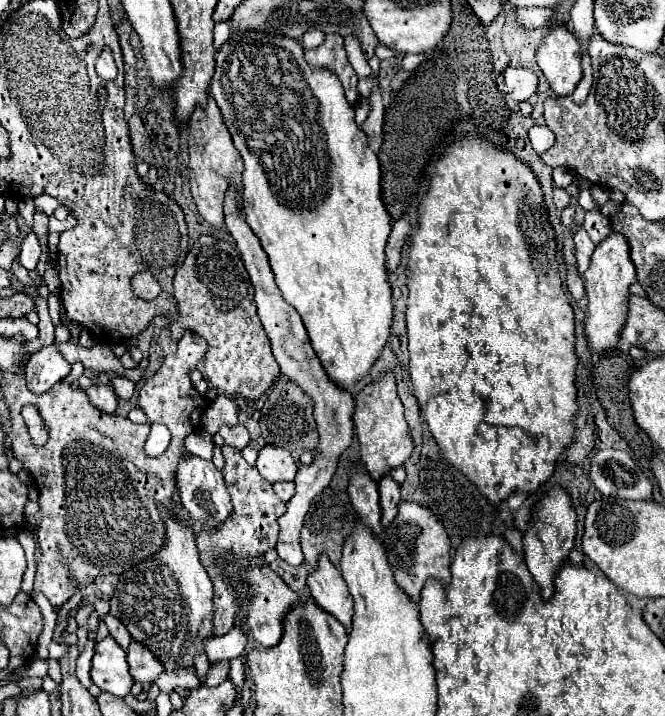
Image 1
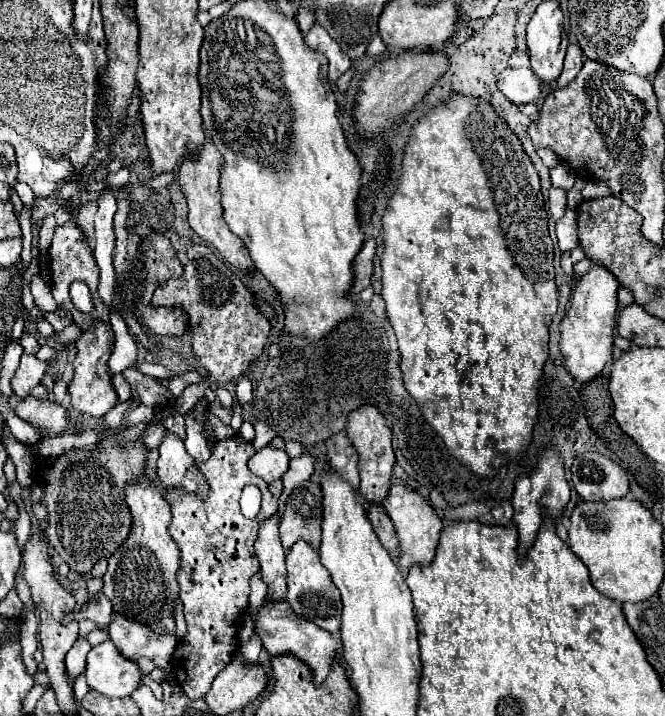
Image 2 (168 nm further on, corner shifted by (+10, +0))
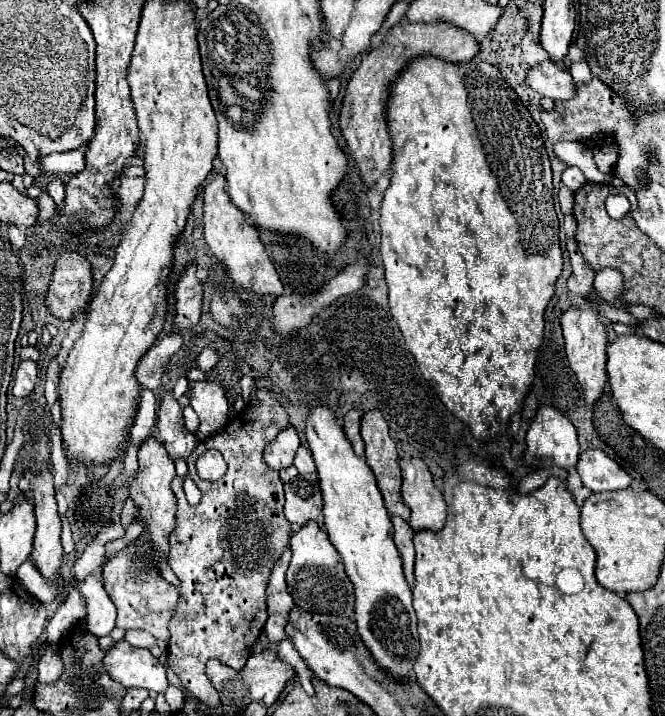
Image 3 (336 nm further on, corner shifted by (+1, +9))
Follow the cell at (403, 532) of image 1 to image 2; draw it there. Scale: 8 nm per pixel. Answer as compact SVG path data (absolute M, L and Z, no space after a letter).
M392 485L388 497L382 501L382 507L386 509L386 513L390 515L394 527L396 527L396 535L398 535L400 551L402 551L398 565L404 567L404 573L414 563L428 565L434 559L436 545L438 545L440 531L442 531L442 521L436 515L436 511L426 503L426 499L422 495L406 489L404 485Z

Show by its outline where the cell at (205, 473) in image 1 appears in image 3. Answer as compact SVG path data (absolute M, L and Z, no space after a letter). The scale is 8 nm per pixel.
M171 392L163 394L163 402L159 406L159 438L165 444L167 454L173 460L187 460L187 456L193 452L197 438L193 432L189 432L183 424L183 414L181 406L177 404L175 396Z

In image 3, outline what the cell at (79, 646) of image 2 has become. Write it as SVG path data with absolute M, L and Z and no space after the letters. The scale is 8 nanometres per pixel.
M87 578L79 584L79 590L87 600L87 616L81 622L83 630L93 636L109 634L115 628L115 604L107 596L101 578Z

